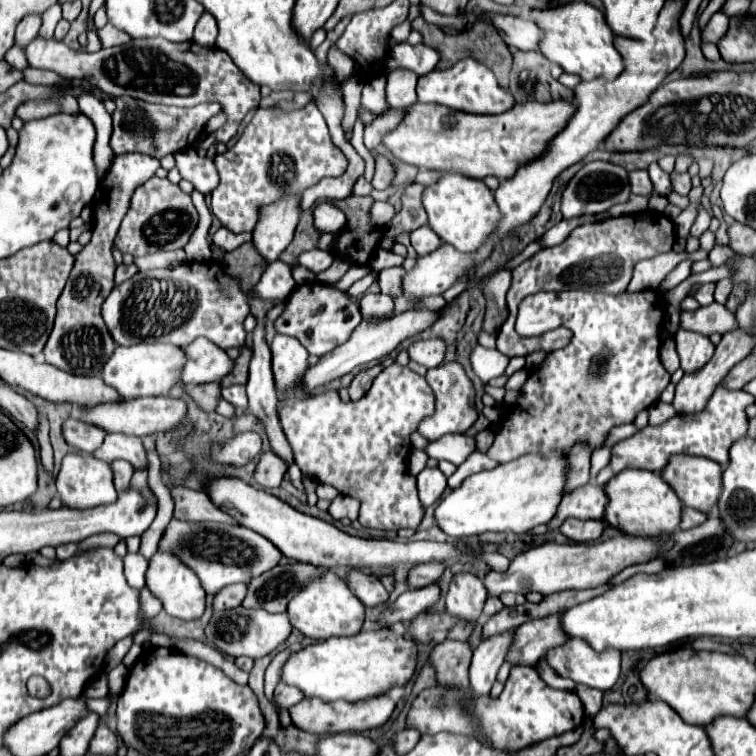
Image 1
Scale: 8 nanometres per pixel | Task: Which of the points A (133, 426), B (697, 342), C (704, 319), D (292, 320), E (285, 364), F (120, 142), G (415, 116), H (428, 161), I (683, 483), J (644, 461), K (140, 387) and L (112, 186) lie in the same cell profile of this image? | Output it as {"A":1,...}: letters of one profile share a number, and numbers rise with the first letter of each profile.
{"A":1,"B":2,"C":3,"D":4,"E":5,"F":6,"G":7,"H":7,"I":8,"J":9,"K":10,"L":11}

